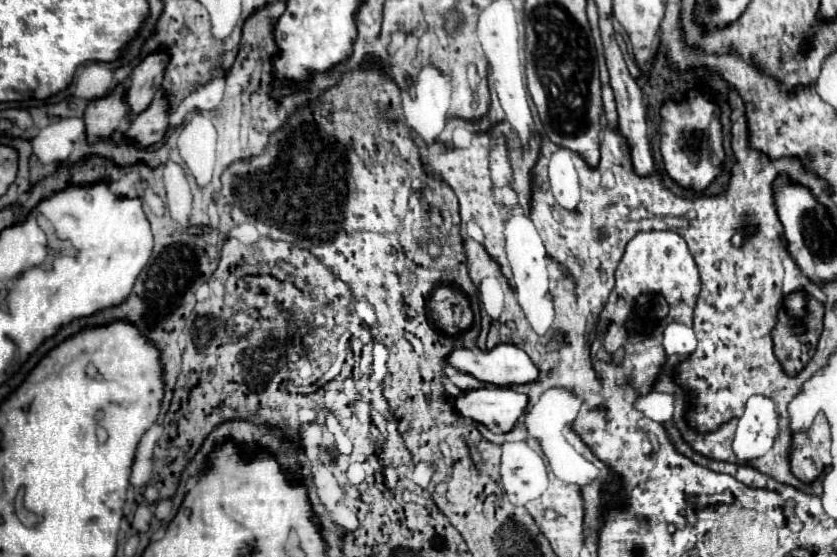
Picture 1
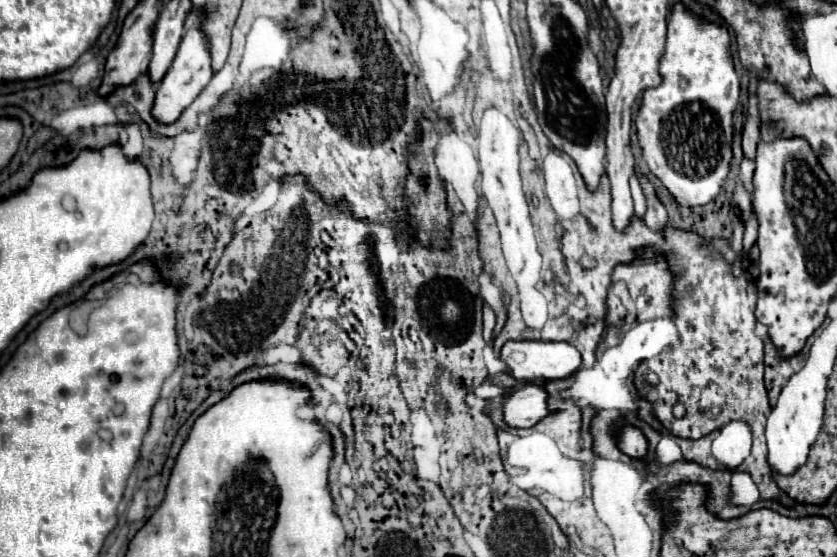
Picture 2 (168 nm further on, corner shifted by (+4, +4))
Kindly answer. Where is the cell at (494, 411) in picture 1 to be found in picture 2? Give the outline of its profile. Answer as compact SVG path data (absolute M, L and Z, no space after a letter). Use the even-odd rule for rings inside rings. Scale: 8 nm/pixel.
M525 384L505 396L503 420L509 428L531 428L547 414L547 394L541 386Z

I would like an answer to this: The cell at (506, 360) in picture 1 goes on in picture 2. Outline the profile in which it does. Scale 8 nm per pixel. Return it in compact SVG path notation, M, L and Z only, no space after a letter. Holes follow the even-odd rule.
M521 340L521 342L505 342L501 348L501 360L509 366L509 376L515 380L559 380L571 376L579 364L581 354L569 342L543 342L543 340Z

